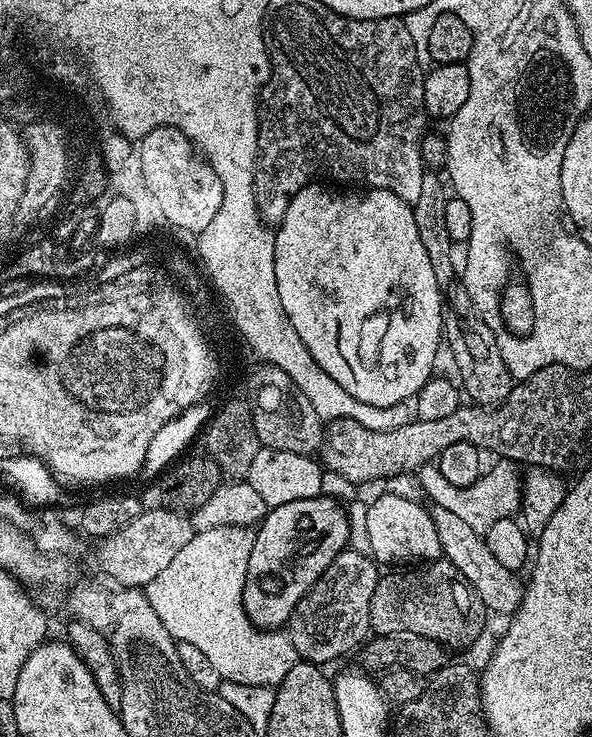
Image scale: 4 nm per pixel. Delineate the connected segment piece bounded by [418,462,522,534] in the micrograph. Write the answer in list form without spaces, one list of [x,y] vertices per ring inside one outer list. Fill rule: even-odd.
[[[496,462],[492,472],[485,471],[470,486],[454,486],[454,482],[446,482],[442,478],[439,467],[435,463],[425,464],[419,469],[420,484],[429,496],[432,504],[442,506],[442,510],[450,510],[470,526],[470,530],[485,534],[496,522],[508,517],[515,517],[520,510],[522,495],[522,472],[515,463]]]

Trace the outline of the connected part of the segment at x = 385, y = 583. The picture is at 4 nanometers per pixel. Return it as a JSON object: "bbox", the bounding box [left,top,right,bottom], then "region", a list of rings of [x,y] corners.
{"bbox":[368,558,486,650],"region":[[[439,558],[431,563],[425,563],[423,566],[413,567],[411,570],[392,570],[389,572],[392,572],[389,576],[387,576],[387,574],[381,575],[379,582],[374,586],[374,598],[370,598],[370,618],[368,619],[368,626],[375,635],[393,636],[399,632],[409,632],[410,634],[418,634],[419,636],[425,636],[431,640],[436,640],[438,643],[447,646],[449,649],[455,650],[455,648],[470,647],[471,644],[483,634],[486,609],[482,602],[482,598],[478,598],[478,594],[470,585],[468,585],[464,575],[462,575],[448,560]]]}

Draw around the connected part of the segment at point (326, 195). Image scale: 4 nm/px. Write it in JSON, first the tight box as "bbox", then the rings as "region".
{"bbox":[274,183,446,406],"region":[[[310,183],[286,206],[286,214],[274,232],[278,298],[290,326],[302,338],[314,362],[346,394],[370,406],[394,406],[415,398],[434,375],[436,355],[440,348],[442,352],[446,296],[422,246],[412,205],[381,188],[368,188],[365,196],[336,196],[332,188]]]}

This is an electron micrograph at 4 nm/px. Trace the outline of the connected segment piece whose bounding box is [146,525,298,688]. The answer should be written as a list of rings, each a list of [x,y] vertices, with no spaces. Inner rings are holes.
[[[242,525],[214,526],[212,529],[195,533],[190,538],[190,542],[186,542],[186,546],[182,546],[182,550],[178,550],[178,555],[171,560],[170,566],[166,566],[166,570],[162,570],[162,574],[158,574],[158,578],[154,578],[148,583],[146,591],[150,606],[154,606],[158,618],[162,618],[162,626],[166,626],[166,630],[172,635],[172,639],[177,642],[190,642],[190,646],[194,646],[197,650],[202,650],[202,654],[206,654],[207,660],[214,665],[214,670],[218,670],[221,681],[242,682],[242,686],[275,688],[277,684],[282,682],[282,678],[286,678],[286,674],[290,674],[290,670],[298,663],[298,657],[294,650],[294,642],[289,638],[287,631],[258,628],[253,624],[252,619],[244,613],[244,583],[248,573],[250,550],[254,550],[255,537],[255,531],[251,527]]]

